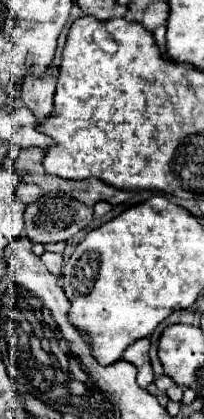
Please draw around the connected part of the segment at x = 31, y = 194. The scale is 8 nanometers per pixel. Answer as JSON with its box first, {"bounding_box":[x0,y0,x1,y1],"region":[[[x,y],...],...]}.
{"bounding_box":[18,183,44,203],"region":[[[20,183],[18,185],[18,199],[22,201],[22,203],[32,203],[32,201],[36,201],[38,197],[42,197],[44,195],[44,191],[38,187],[38,185],[26,185],[26,183]]]}

